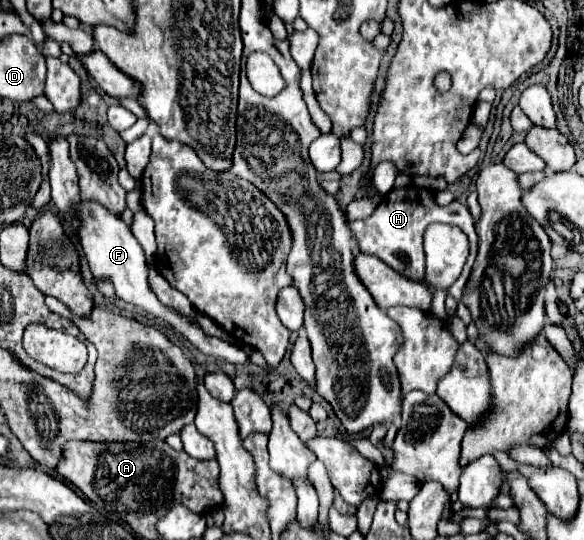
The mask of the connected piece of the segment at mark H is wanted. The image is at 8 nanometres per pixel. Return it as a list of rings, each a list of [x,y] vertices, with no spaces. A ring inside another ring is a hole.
[[[424,187],[392,189],[388,195],[382,197],[382,201],[378,203],[376,211],[370,217],[360,219],[360,221],[352,221],[350,229],[352,229],[354,239],[360,245],[362,253],[368,253],[368,255],[374,255],[374,257],[382,259],[394,271],[398,271],[400,275],[404,275],[404,277],[408,277],[412,281],[426,283],[424,281],[424,277],[426,277],[426,257],[424,257],[424,249],[422,249],[422,233],[426,231],[426,227],[430,223],[436,223],[436,221],[460,227],[466,233],[468,243],[470,243],[470,257],[468,257],[468,261],[464,265],[464,271],[458,277],[458,281],[448,287],[448,295],[456,297],[458,302],[455,316],[462,319],[466,325],[469,325],[472,322],[472,318],[470,313],[468,313],[468,309],[462,305],[461,299],[464,285],[466,285],[466,281],[470,277],[472,263],[476,259],[478,237],[476,237],[476,231],[474,231],[474,219],[470,217],[468,209],[462,203],[450,203],[446,207],[440,207],[440,205],[434,203],[434,191],[432,189],[424,189]]]

